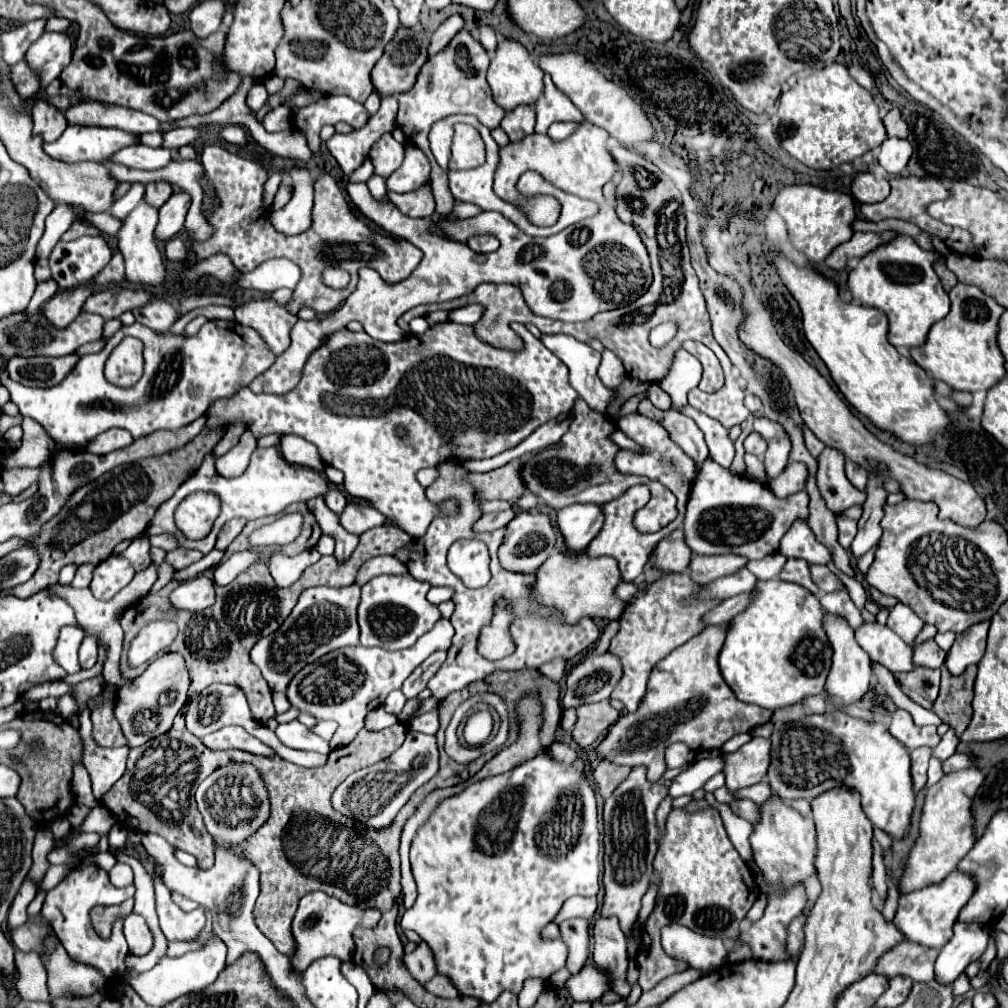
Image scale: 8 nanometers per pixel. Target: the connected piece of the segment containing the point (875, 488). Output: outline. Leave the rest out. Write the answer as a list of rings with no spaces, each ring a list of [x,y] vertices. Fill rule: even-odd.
[[[870,476],[868,478],[868,488],[866,488],[866,502],[864,502],[864,514],[858,520],[858,534],[851,544],[851,552],[854,556],[862,556],[868,550],[878,544],[882,536],[880,520],[884,516],[884,502],[886,502],[886,490],[882,488],[884,478],[882,476]]]

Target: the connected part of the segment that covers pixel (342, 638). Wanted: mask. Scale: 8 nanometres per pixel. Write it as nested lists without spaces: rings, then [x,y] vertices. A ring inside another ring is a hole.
[[[358,584],[346,588],[318,586],[304,590],[300,594],[298,604],[290,612],[290,616],[282,622],[282,626],[274,634],[260,638],[260,642],[256,642],[250,652],[250,656],[254,656],[252,662],[260,668],[270,690],[286,692],[286,684],[300,668],[304,668],[304,664],[310,664],[332,650],[358,646],[360,644],[358,622],[356,622],[358,602],[360,602]]]

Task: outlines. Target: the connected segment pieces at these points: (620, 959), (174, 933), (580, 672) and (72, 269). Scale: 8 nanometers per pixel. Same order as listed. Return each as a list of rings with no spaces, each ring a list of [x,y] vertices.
[[[598,918],[592,928],[594,934],[594,962],[598,968],[610,972],[612,990],[626,998],[630,994],[630,986],[626,982],[626,940],[620,930],[618,918]]]
[[[138,858],[138,862],[144,866],[144,870],[150,874],[154,882],[154,894],[156,894],[156,912],[160,918],[160,928],[168,940],[180,940],[180,942],[190,942],[194,940],[204,924],[206,916],[202,908],[196,908],[192,912],[180,910],[172,900],[170,894],[162,882],[162,876],[156,872],[156,866],[150,858]]]
[[[606,652],[602,656],[598,656],[598,654],[588,656],[578,666],[574,666],[570,672],[570,686],[566,688],[566,694],[562,698],[564,708],[578,708],[588,702],[598,702],[598,700],[610,698],[610,692],[616,686],[616,682],[620,680],[620,674],[622,674],[620,660],[616,656],[612,656],[610,652]]]
[[[84,236],[70,242],[60,240],[50,254],[52,276],[62,290],[90,282],[112,258],[102,236]]]

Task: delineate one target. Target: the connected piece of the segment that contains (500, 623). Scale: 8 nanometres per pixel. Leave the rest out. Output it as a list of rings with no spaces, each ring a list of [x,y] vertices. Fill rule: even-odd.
[[[504,598],[498,600],[498,606],[494,606],[494,618],[492,624],[481,630],[478,639],[478,652],[485,658],[491,660],[502,659],[512,654],[514,644],[510,640],[508,628],[514,620],[514,614]]]

